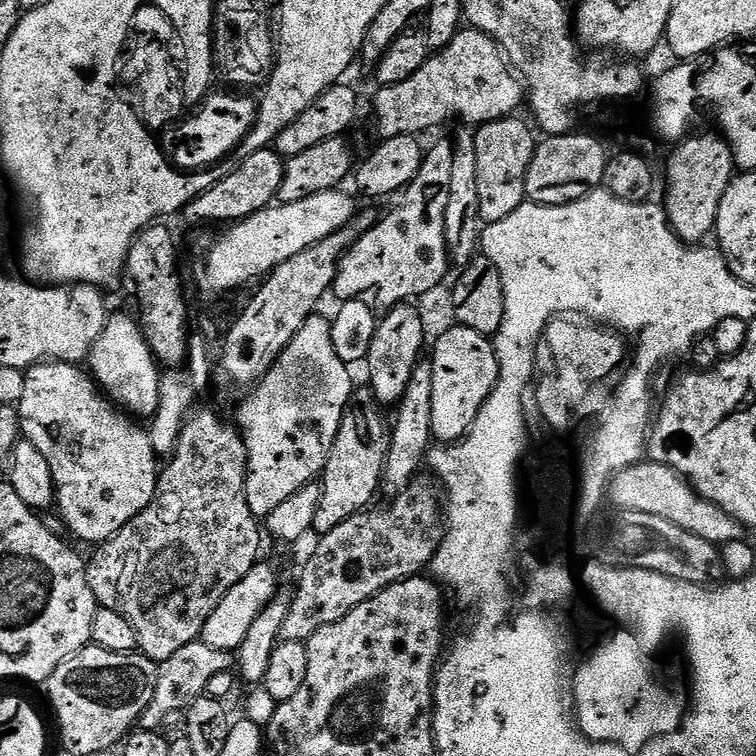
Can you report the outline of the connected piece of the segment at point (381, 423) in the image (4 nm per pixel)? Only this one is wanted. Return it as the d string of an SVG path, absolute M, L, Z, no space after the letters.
M357 387L348 399L338 434L324 459L322 479L318 484L320 497L312 523L313 529L320 534L334 530L334 526L346 522L346 518L365 511L373 503L376 490L378 492L382 486L389 429L386 427L386 416L384 420L385 409L371 387L363 387Z

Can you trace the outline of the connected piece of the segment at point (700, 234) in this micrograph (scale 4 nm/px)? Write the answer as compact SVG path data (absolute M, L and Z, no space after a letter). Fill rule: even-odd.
M689 134L675 145L668 160L668 181L664 184L662 207L668 216L668 224L685 244L693 246L713 235L718 206L722 206L722 194L734 179L732 149L723 135L696 136Z

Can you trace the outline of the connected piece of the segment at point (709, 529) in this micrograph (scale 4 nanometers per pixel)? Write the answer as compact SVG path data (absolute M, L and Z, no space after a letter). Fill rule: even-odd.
M641 462L617 471L610 480L610 500L613 500L620 510L658 514L662 518L666 518L668 522L674 522L676 526L682 526L684 530L690 530L692 534L698 534L698 538L706 538L706 542L717 546L730 540L741 539L742 536L742 525L735 518L726 514L726 510L722 510L714 502L700 496L684 477L679 476L673 468L666 464Z

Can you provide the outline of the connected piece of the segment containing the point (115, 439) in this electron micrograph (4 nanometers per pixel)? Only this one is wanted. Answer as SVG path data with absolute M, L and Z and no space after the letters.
M37 362L24 372L24 385L22 386L22 396L18 405L20 413L20 431L23 439L29 440L30 443L39 450L42 458L46 458L46 462L50 466L50 474L52 475L52 485L56 488L55 507L60 507L60 516L64 519L64 524L77 536L86 543L95 545L97 542L108 540L111 536L124 527L132 517L136 516L144 509L147 504L154 498L156 493L156 477L158 475L158 454L152 445L152 437L147 431L144 432L135 424L137 421L133 419L127 411L121 410L101 389L95 380L83 367L77 366L72 362Z

